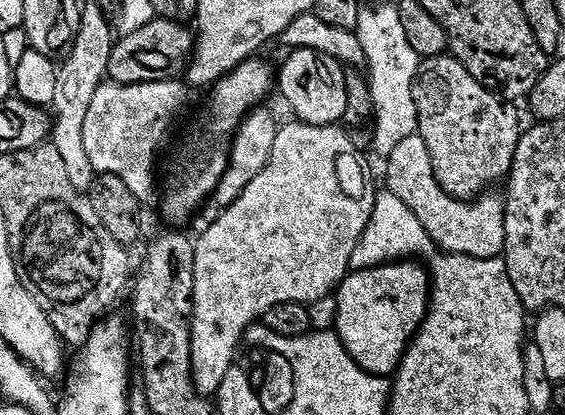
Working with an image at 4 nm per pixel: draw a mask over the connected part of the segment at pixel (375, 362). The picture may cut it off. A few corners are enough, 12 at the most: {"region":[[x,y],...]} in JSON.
{"region":[[419,262],[352,271],[334,293],[345,350],[394,377],[431,303]]}

